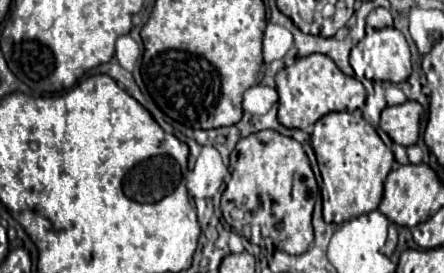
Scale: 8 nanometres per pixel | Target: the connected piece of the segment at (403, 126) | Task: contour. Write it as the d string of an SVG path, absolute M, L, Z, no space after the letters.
M404 102L400 106L384 108L380 128L400 146L412 146L420 138L422 106L418 102Z

